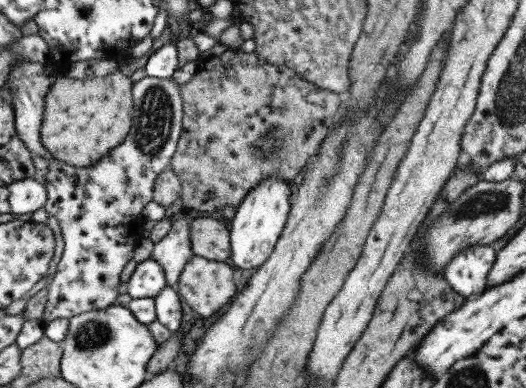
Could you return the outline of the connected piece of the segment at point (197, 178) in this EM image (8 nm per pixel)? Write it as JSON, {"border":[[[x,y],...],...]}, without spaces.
{"border":[[[228,48],[219,56],[197,61],[197,68],[194,75],[189,78],[186,84],[178,85],[178,90],[183,110],[181,133],[179,134],[174,154],[171,156],[169,168],[178,177],[179,183],[181,184],[179,197],[182,199],[185,210],[194,208],[194,212],[200,211],[200,208],[202,208],[202,212],[209,213],[218,211],[218,208],[222,210],[224,206],[235,208],[244,200],[244,195],[248,190],[266,177],[280,177],[286,182],[293,184],[293,181],[299,178],[299,175],[305,168],[308,157],[317,152],[330,126],[334,124],[334,118],[337,114],[336,110],[338,110],[338,104],[340,102],[335,92],[321,89],[319,86],[298,77],[290,68],[270,64],[259,57],[255,51],[246,53],[237,48]]]}

